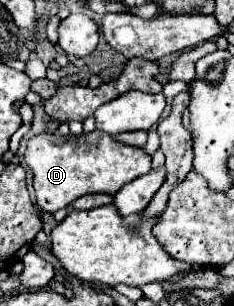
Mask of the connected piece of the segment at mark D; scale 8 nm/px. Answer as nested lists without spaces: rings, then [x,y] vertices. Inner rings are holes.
[[[99,129],[67,137],[55,133],[33,135],[27,143],[25,161],[35,175],[33,187],[37,195],[37,205],[47,213],[69,207],[85,193],[115,195],[125,183],[149,173],[151,169],[149,155],[143,149],[123,145]]]

